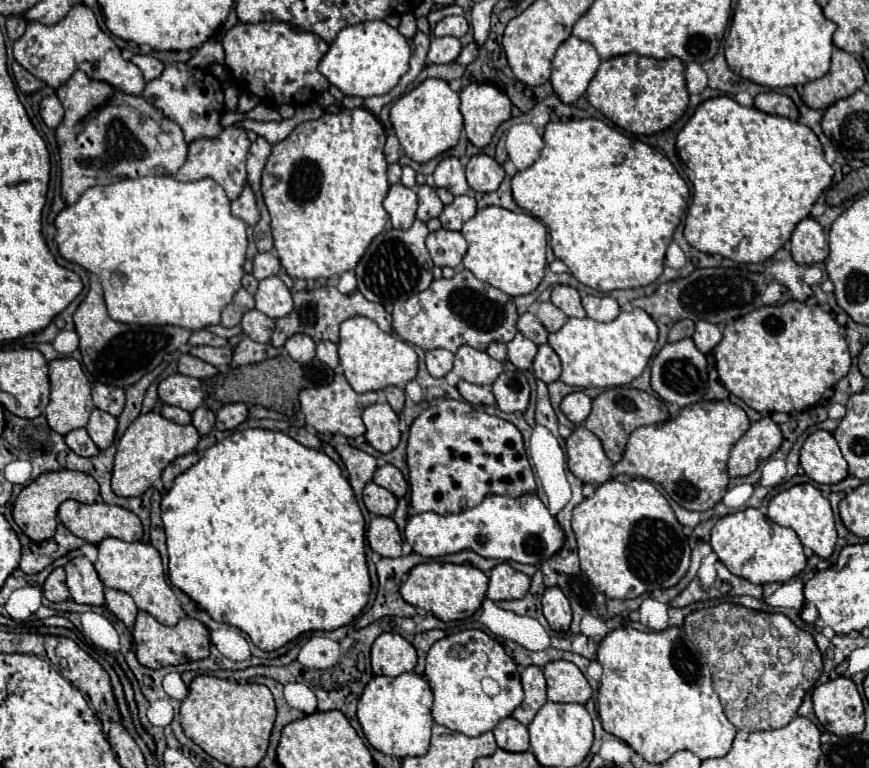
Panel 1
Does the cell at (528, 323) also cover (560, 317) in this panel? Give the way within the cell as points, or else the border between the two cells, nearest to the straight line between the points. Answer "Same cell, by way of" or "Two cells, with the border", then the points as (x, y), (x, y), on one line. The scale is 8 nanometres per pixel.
Two cells, with the border (533, 310), (534, 314), (536, 314), (536, 316), (539, 318), (539, 321), (541, 321), (541, 323), (543, 324), (543, 327), (547, 329), (548, 334)

